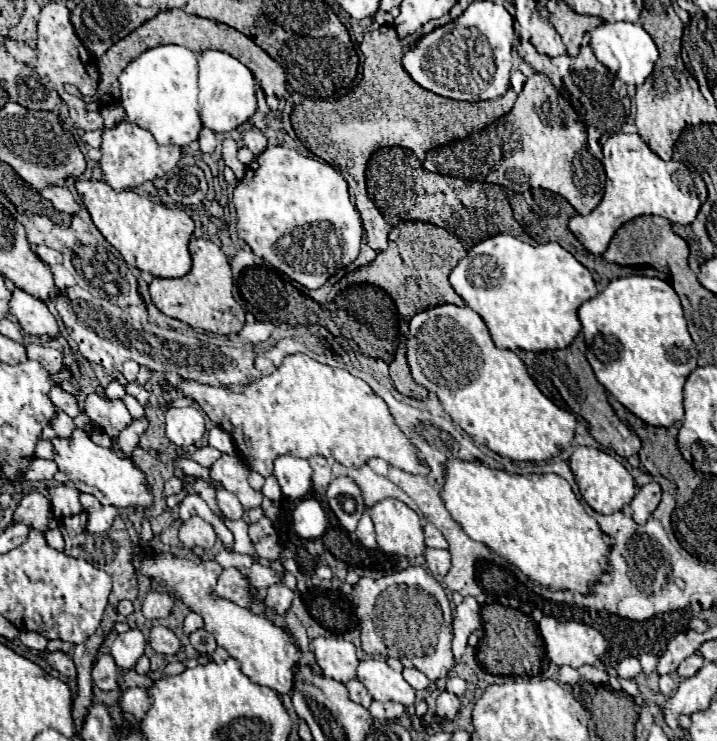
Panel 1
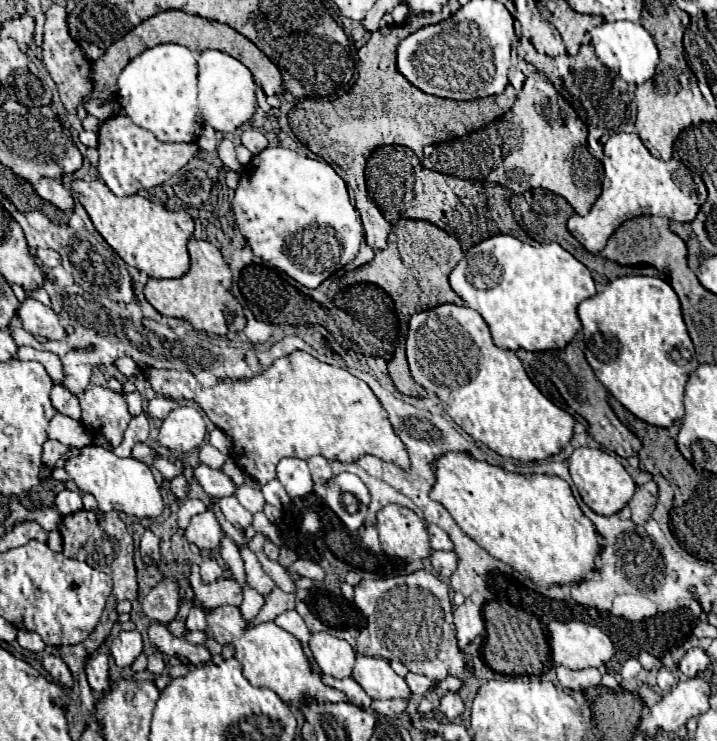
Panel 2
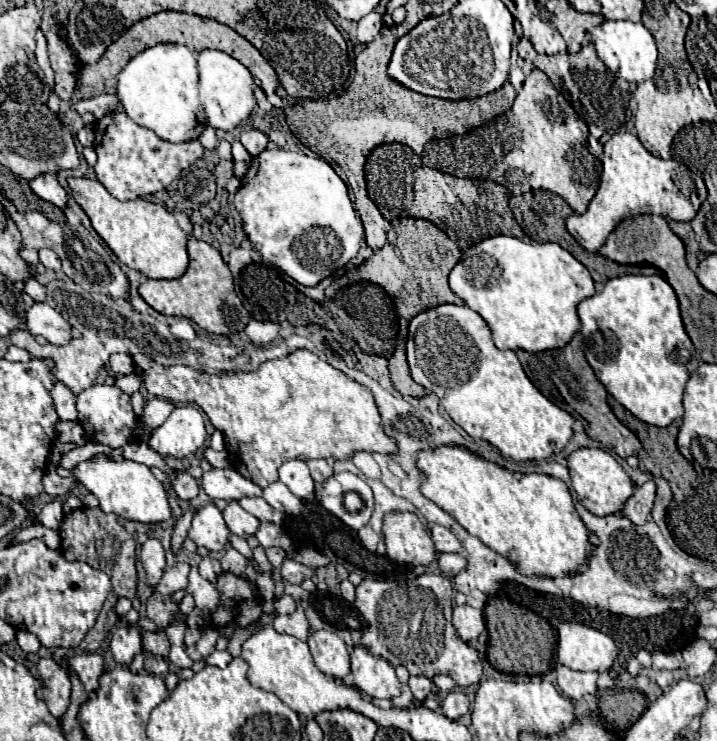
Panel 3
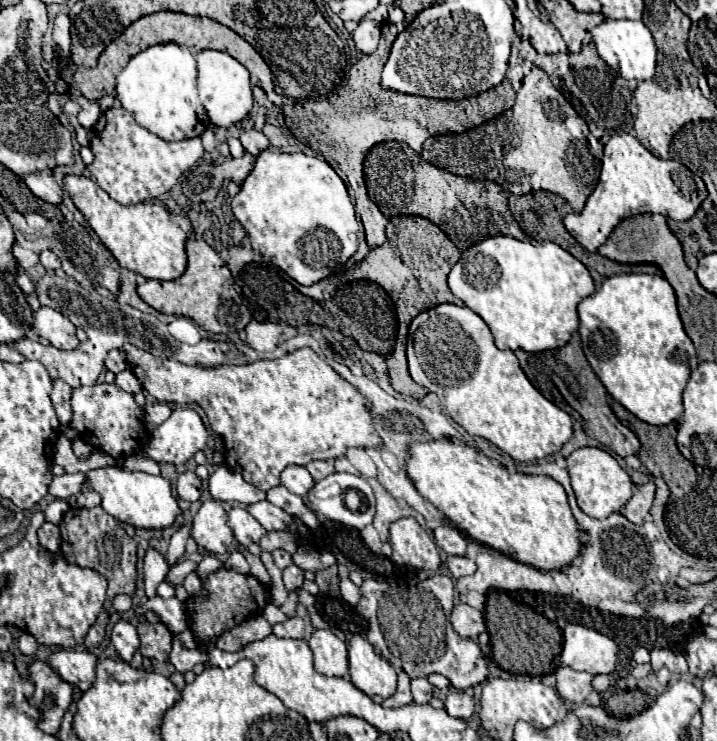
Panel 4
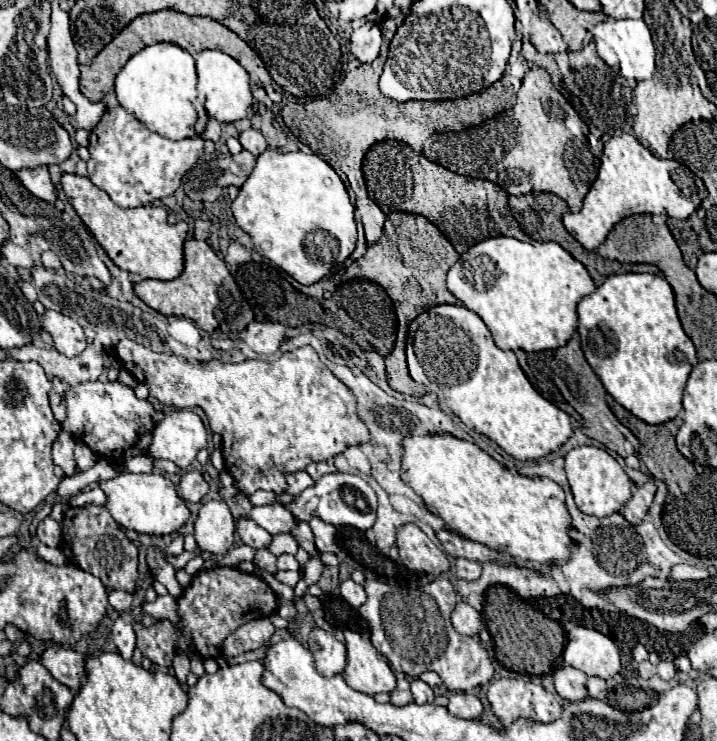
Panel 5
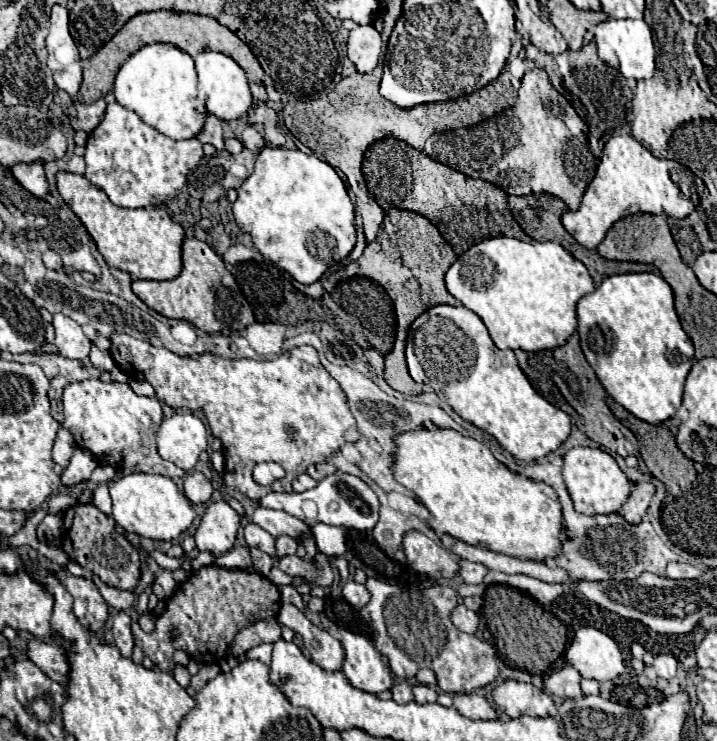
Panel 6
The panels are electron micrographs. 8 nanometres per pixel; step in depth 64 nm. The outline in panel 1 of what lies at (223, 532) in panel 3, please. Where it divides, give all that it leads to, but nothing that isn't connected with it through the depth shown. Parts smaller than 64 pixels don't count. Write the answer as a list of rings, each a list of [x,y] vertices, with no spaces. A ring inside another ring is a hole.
[[[192,516],[186,522],[182,522],[178,530],[178,538],[186,548],[200,546],[204,550],[210,550],[216,542],[216,532],[206,520],[202,520],[200,516]]]

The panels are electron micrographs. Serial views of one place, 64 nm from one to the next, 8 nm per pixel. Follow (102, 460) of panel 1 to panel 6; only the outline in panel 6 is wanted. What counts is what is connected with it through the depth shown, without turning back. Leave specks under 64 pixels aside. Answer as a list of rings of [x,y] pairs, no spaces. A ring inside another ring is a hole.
[[[136,472],[108,482],[108,490],[112,496],[112,516],[116,524],[120,524],[126,532],[136,532],[144,538],[176,540],[196,516],[190,500],[166,476]]]

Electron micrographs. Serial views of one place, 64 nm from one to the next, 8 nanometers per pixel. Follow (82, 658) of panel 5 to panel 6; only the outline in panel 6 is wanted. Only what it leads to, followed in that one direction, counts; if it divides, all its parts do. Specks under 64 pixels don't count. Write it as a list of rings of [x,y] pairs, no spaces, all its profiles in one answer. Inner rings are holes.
[[[32,640],[28,644],[28,658],[52,680],[56,680],[58,684],[66,686],[68,684],[68,672],[70,672],[70,664],[68,664],[68,656],[64,652],[62,646],[54,646],[54,644],[46,644],[46,642],[38,642]]]

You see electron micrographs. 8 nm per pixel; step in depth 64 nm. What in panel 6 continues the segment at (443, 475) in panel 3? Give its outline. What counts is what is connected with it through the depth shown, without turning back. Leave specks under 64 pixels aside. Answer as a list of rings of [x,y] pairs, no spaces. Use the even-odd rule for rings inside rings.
[[[436,428],[436,430],[416,430],[416,432],[404,432],[404,434],[398,434],[394,438],[396,442],[396,460],[394,460],[394,478],[406,486],[408,490],[412,490],[416,494],[416,498],[420,500],[420,504],[424,504],[430,514],[432,514],[432,520],[428,522],[436,534],[450,534],[458,540],[464,540],[468,544],[474,544],[474,546],[484,546],[488,550],[494,550],[494,552],[502,552],[502,554],[508,554],[508,556],[514,556],[514,558],[520,558],[520,560],[540,560],[544,562],[546,558],[556,558],[560,556],[562,552],[562,540],[564,540],[564,526],[562,526],[562,506],[560,506],[560,500],[558,500],[558,494],[552,486],[544,484],[544,482],[534,482],[534,480],[528,480],[512,470],[508,470],[502,462],[498,462],[492,452],[476,442],[474,438],[470,436],[464,436],[456,430],[448,430],[448,428]]]

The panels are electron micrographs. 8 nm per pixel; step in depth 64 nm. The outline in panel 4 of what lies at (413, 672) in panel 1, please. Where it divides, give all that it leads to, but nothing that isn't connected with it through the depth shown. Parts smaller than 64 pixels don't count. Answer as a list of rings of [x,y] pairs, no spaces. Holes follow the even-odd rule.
[[[412,678],[410,686],[412,686],[414,702],[418,702],[418,704],[428,704],[430,702],[430,698],[432,698],[432,684],[426,678]]]

